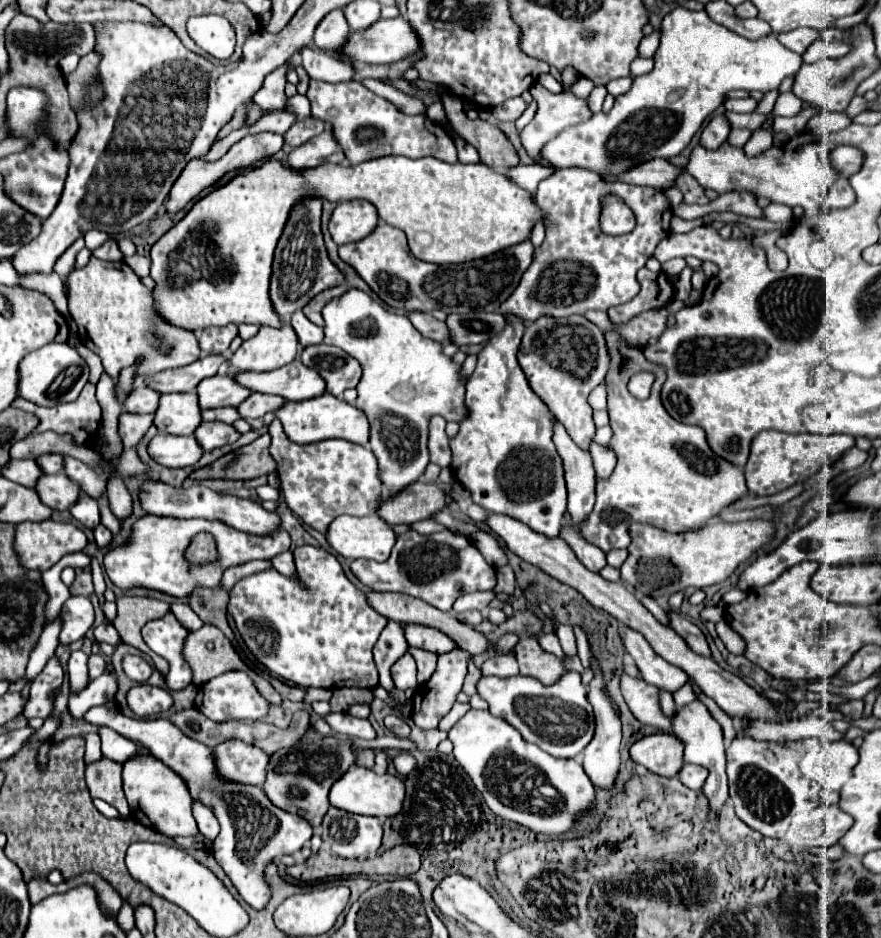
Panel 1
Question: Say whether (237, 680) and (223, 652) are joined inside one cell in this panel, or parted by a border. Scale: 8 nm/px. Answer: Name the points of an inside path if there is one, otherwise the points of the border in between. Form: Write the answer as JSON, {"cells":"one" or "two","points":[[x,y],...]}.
{"cells":"two","points":[[199,687],[203,686],[210,679],[222,675],[222,673],[245,671],[254,681],[258,691],[264,696]]}

